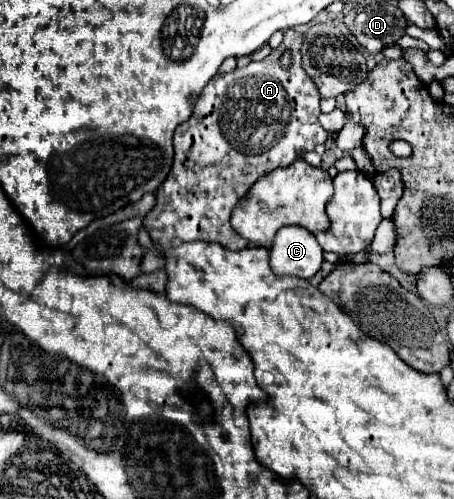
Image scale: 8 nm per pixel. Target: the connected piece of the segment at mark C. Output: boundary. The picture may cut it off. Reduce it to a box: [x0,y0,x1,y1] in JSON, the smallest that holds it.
[271,226,323,278]

